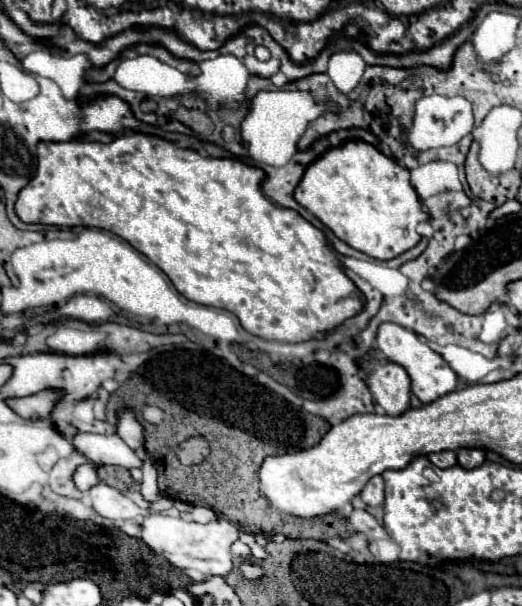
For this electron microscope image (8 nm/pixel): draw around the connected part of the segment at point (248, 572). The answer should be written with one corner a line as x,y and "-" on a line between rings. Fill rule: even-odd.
241,561
241,563
239,563
239,571
241,571
241,575
243,575
245,579
249,579
249,581
259,581
259,579
265,575
263,567
257,565
257,563
251,563
251,561

